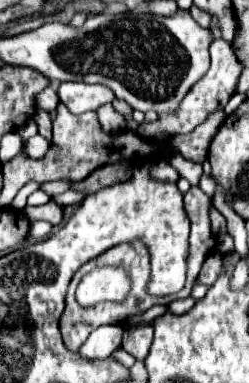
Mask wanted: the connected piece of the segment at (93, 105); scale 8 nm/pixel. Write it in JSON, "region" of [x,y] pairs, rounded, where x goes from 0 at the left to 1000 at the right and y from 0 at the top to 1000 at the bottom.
{"region":[[[249,217],[233,232],[233,253],[297,300],[329,300],[345,290],[394,290],[410,274],[450,269],[466,258],[442,227],[353,222],[353,217]]]}

